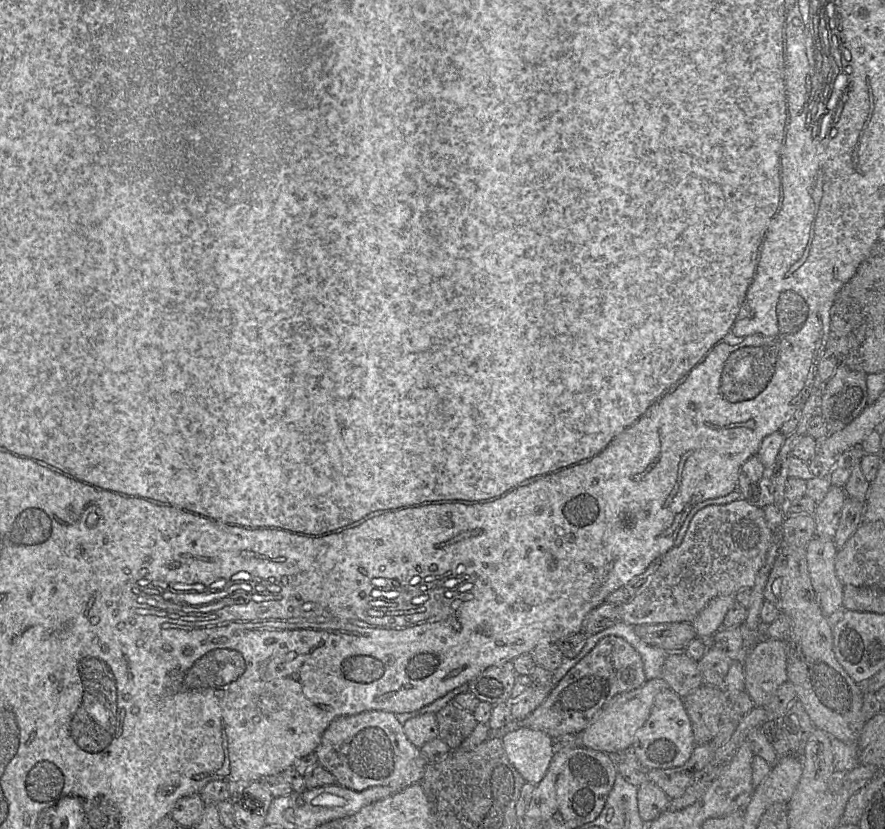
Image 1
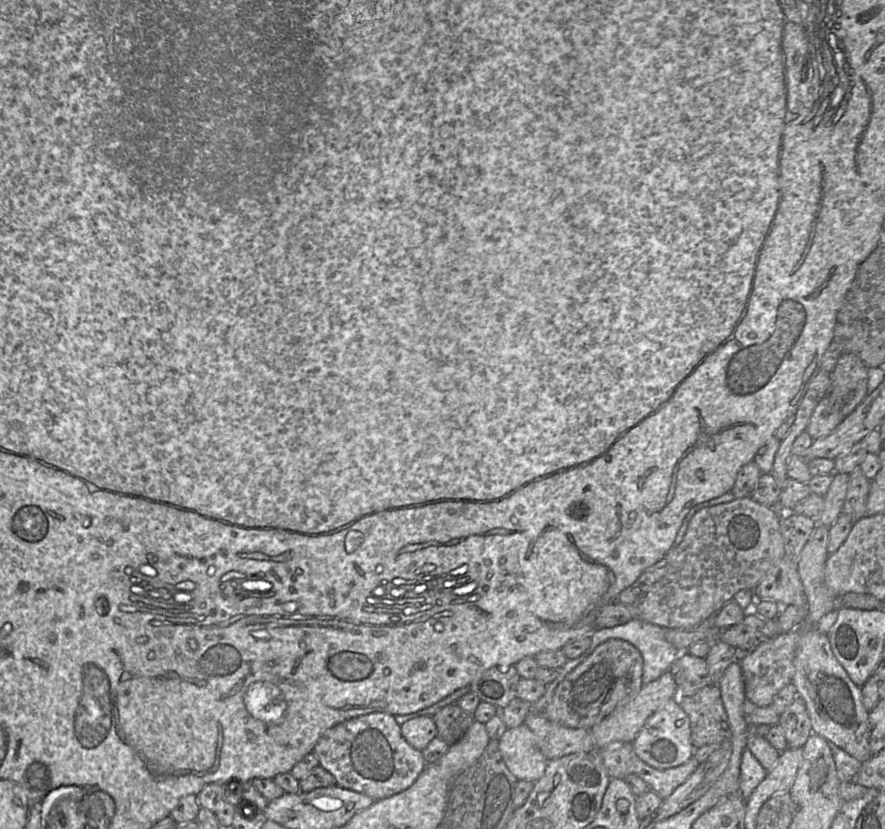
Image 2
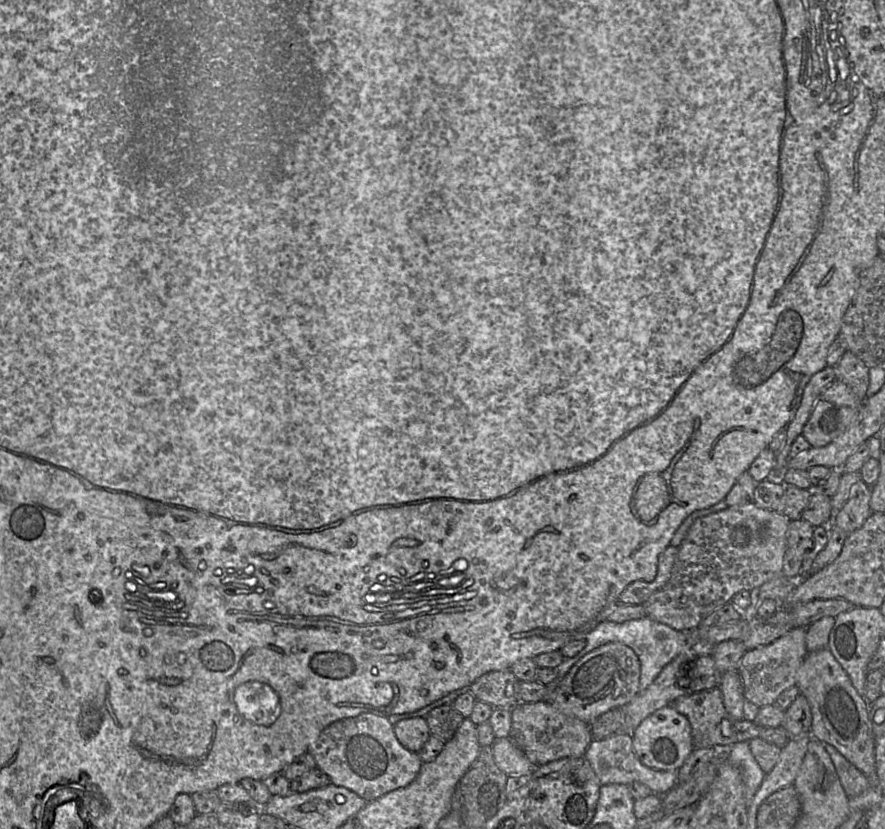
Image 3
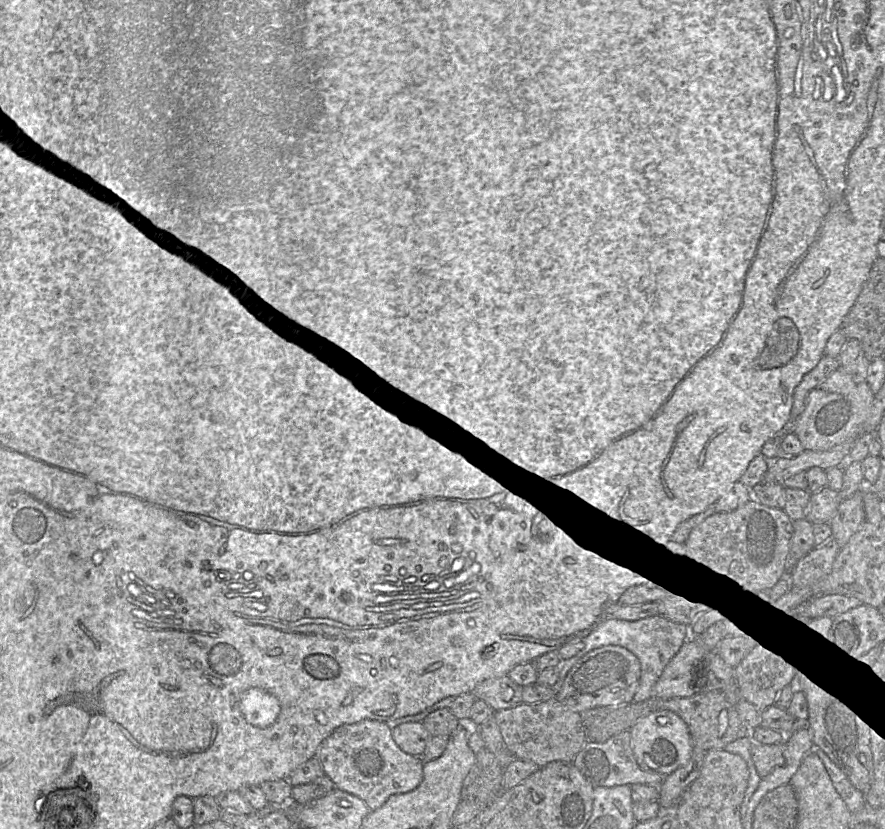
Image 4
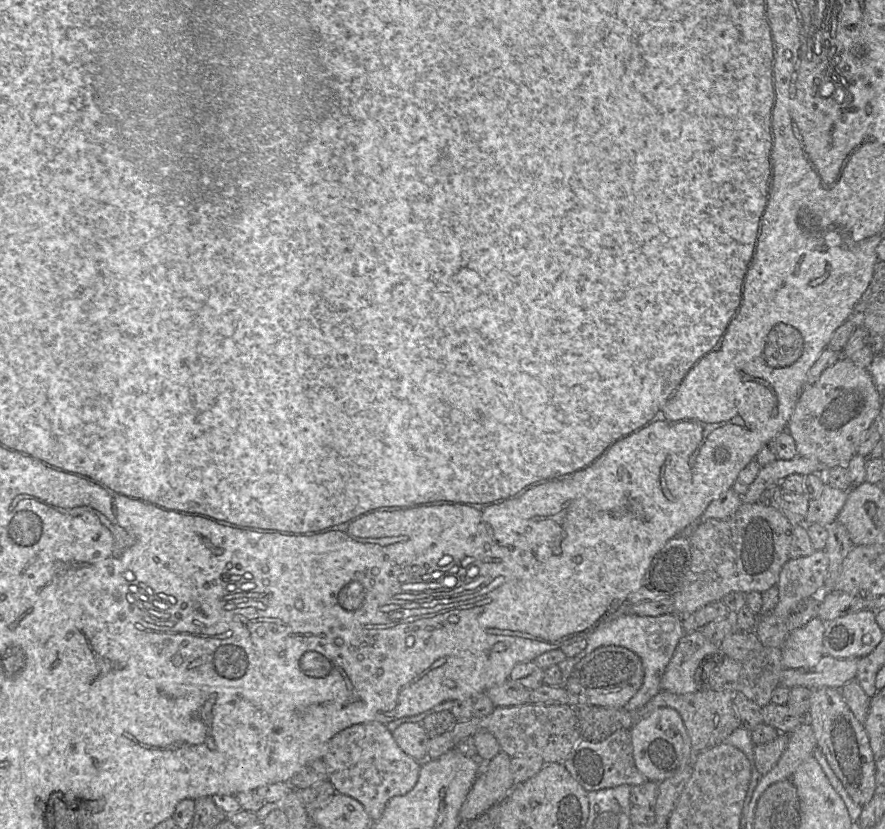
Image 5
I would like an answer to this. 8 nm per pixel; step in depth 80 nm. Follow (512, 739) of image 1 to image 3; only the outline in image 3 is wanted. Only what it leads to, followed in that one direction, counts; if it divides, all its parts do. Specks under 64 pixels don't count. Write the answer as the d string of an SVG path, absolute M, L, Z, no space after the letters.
M509 737L496 738L492 748L497 767L507 776L531 775L537 767Z

